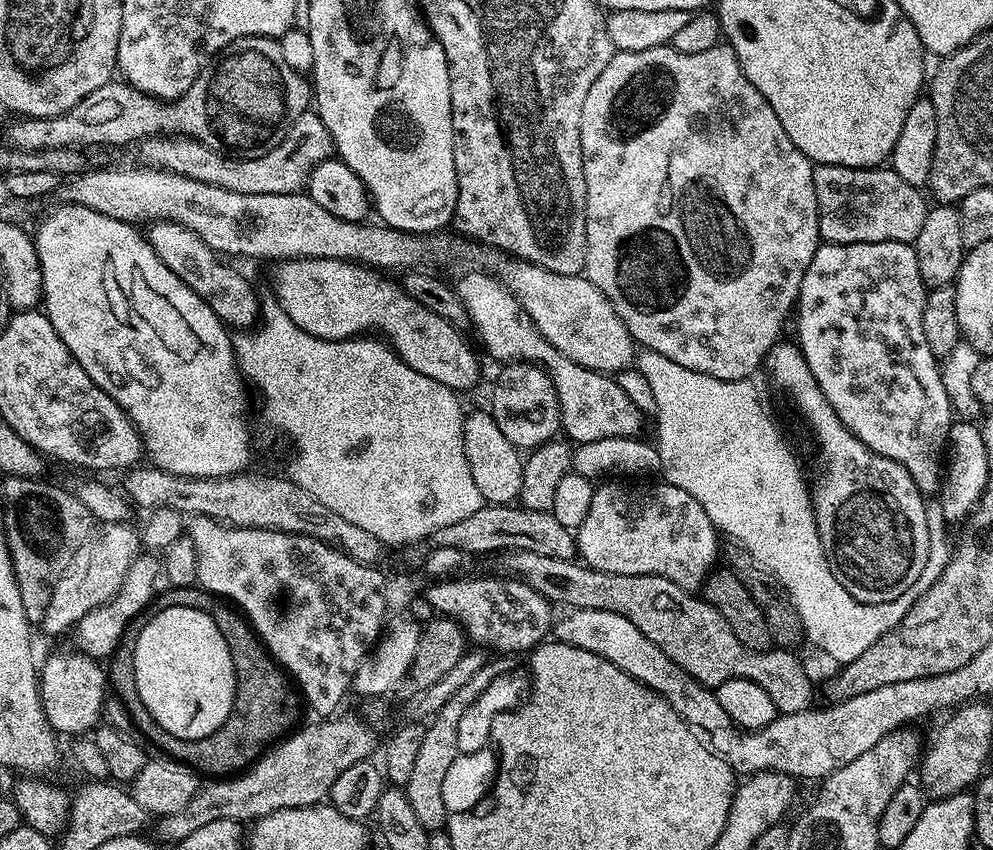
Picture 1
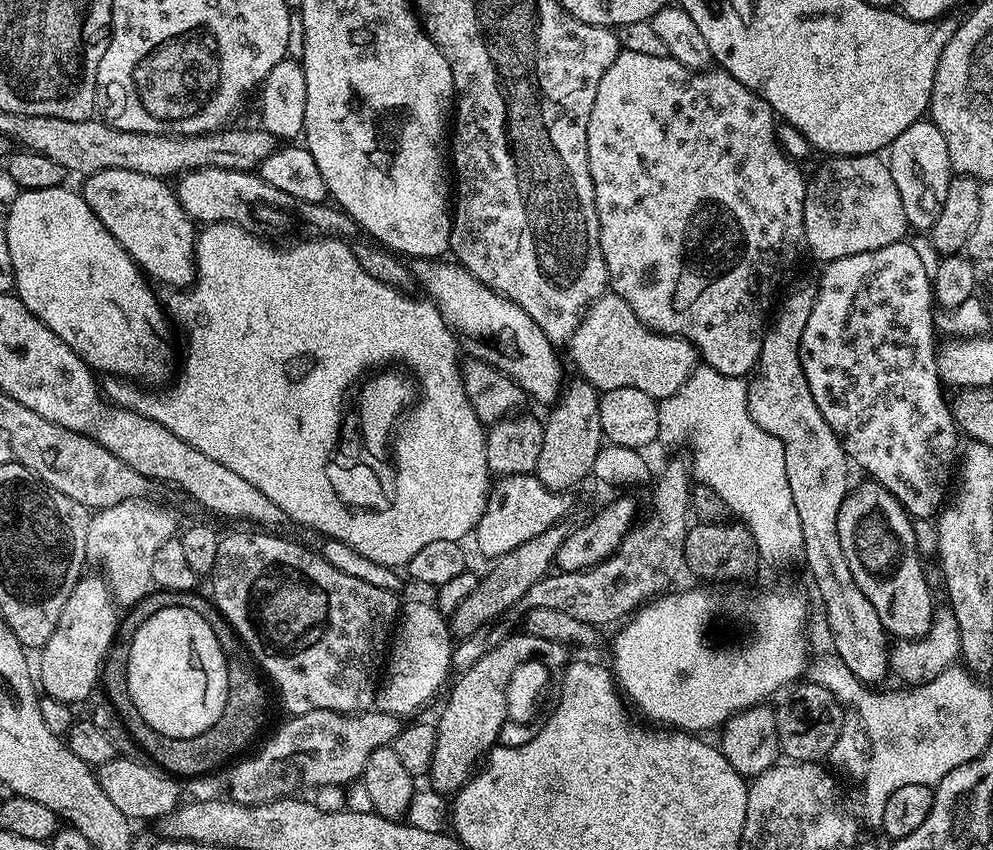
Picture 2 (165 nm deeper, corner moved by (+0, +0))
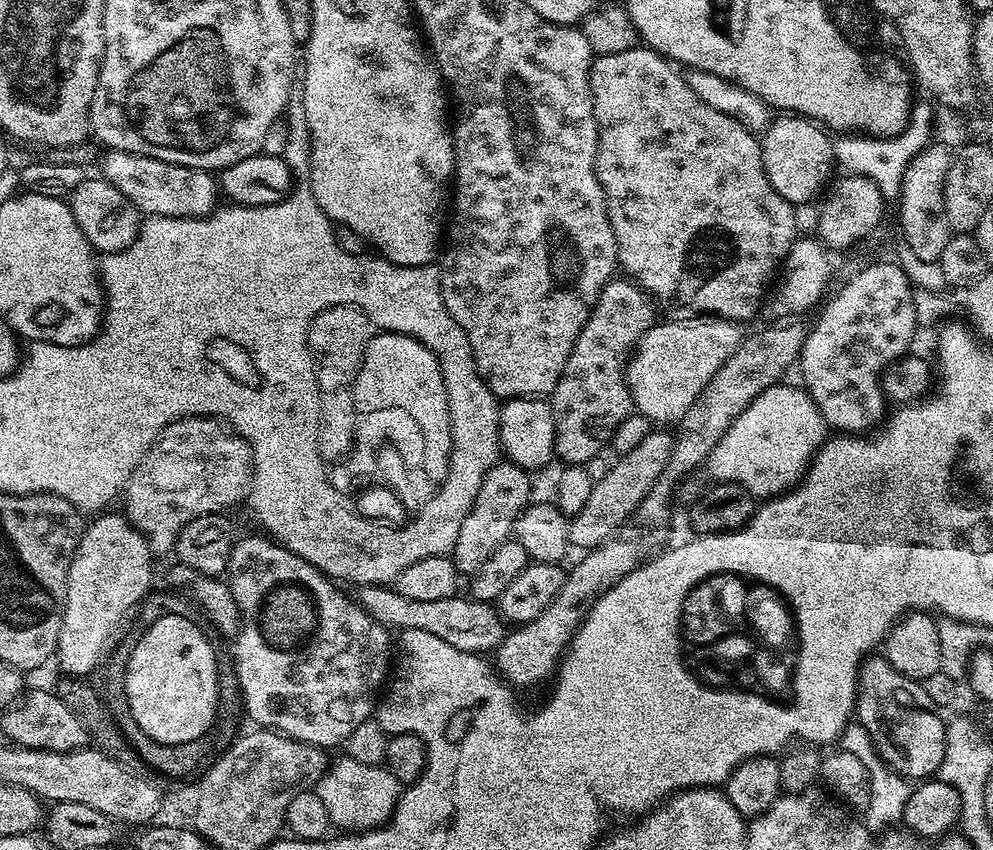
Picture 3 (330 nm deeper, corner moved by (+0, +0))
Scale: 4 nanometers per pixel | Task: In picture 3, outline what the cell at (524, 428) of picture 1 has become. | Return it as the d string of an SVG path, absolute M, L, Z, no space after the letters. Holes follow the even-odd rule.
M497 462L486 470L486 478L482 478L482 486L478 486L478 498L474 498L474 506L470 514L458 529L458 542L450 553L456 562L457 573L471 574L498 550L513 535L516 519L530 502L531 478L527 468L520 468L511 462Z

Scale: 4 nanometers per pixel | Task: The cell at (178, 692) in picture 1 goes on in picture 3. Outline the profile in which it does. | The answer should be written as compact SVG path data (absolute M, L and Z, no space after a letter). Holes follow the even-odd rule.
M184 617L158 618L130 654L126 694L134 722L162 743L181 744L206 734L213 727L220 694L215 675L214 650L198 625Z

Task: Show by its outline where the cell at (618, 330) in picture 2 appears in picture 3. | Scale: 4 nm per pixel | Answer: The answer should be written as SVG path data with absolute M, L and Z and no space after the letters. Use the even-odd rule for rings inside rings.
M721 316L703 318L668 318L665 324L653 323L640 335L636 347L631 349L623 369L624 379L632 395L635 411L649 422L668 426L678 422L698 398L698 394L714 378L714 374L734 354L742 339L741 325Z

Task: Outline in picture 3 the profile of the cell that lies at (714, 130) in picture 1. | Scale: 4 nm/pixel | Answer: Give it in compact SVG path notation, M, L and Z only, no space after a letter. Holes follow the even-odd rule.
M647 46L622 50L618 54L596 56L592 61L592 67L588 69L592 91L592 117L596 119L598 130L596 177L604 191L610 226L614 230L616 259L622 272L624 268L623 275L629 280L636 281L661 309L669 308L673 312L669 312L673 317L700 318L707 314L721 316L724 320L745 322L744 320L750 319L756 311L761 311L770 281L777 275L790 246L798 239L797 209L771 186L766 171L763 170L761 141L757 133L742 126L742 122L738 122L730 114L722 114L722 110L713 110L711 106L706 106L706 102L702 102L702 98L698 98L698 94L690 90L683 75L679 71L676 73L675 70L677 71L669 61Z

